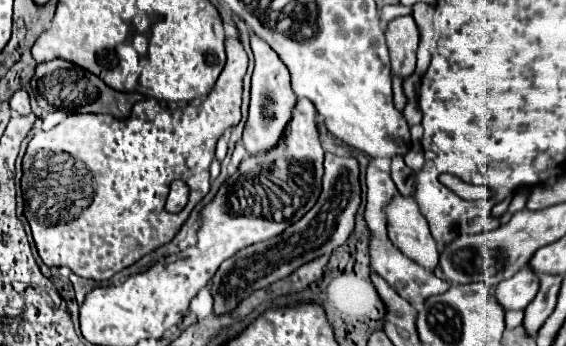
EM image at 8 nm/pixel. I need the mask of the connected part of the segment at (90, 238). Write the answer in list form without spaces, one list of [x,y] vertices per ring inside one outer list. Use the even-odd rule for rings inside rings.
[[[238,38],[225,39],[228,62],[210,94],[198,106],[170,108],[154,98],[134,104],[130,118],[116,120],[110,114],[70,114],[40,140],[40,132],[28,144],[22,160],[22,196],[24,216],[30,224],[38,254],[48,266],[66,266],[74,274],[90,280],[108,280],[122,268],[134,264],[144,254],[170,242],[190,210],[210,190],[210,162],[216,140],[230,126],[240,122],[242,78],[248,68],[248,56]],[[172,180],[184,180],[190,186],[190,198],[178,214],[162,214]]]

